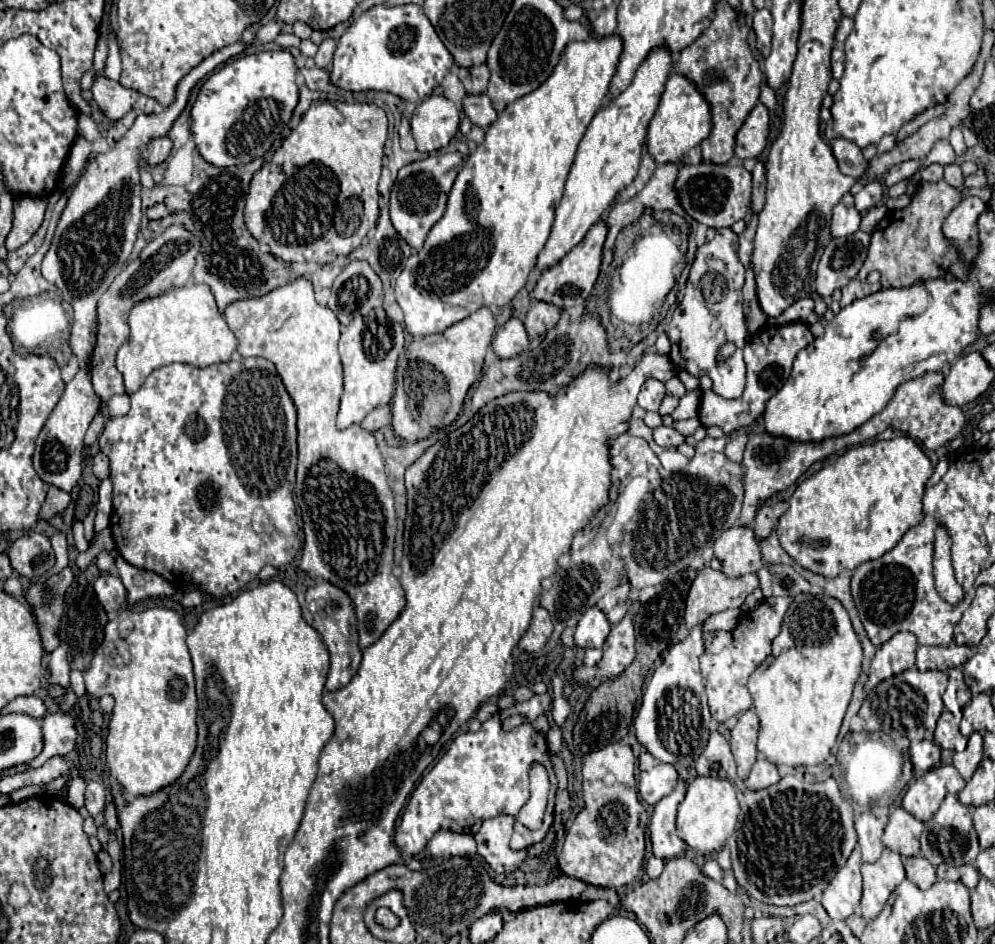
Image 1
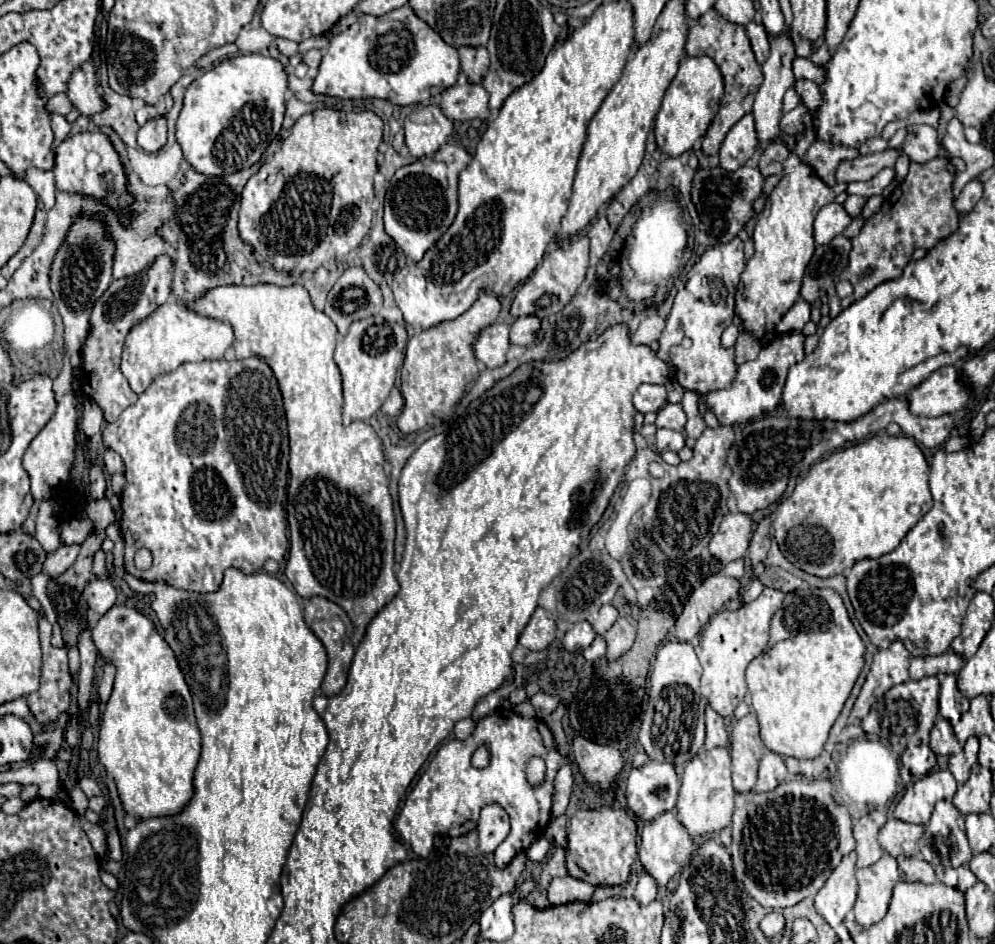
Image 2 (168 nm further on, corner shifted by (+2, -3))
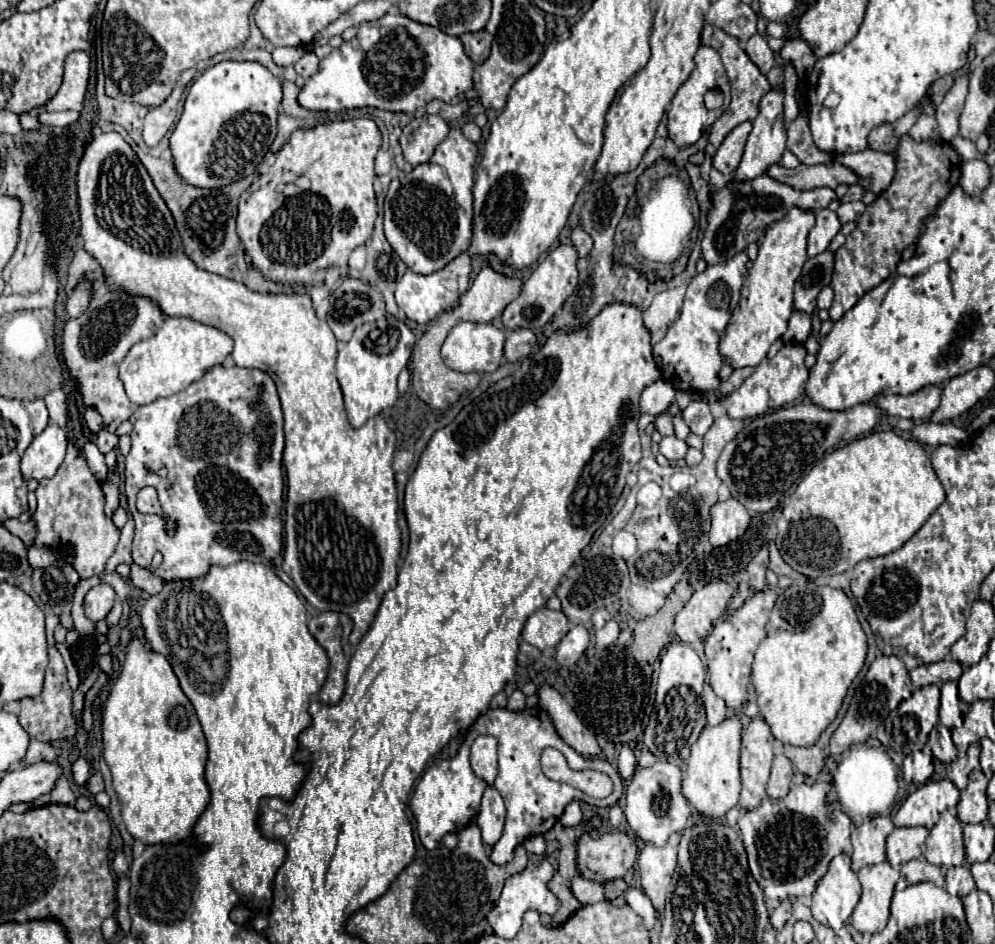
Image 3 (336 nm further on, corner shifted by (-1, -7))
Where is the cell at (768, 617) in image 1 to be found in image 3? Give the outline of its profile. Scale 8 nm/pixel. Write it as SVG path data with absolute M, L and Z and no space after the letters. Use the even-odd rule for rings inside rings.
M775 590L755 592L739 610L717 620L713 632L705 640L705 656L709 666L709 684L713 692L727 702L729 710L739 710L749 698L749 676L753 654L759 642L765 638L765 624L769 620L769 612L777 600Z

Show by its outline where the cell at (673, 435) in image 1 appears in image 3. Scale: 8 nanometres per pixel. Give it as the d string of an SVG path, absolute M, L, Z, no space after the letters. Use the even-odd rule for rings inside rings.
M665 436L663 440L661 440L661 444L659 444L659 450L661 450L661 454L667 458L667 460L671 460L671 462L677 462L677 460L681 460L685 454L687 454L687 442L685 440L679 440L677 436Z

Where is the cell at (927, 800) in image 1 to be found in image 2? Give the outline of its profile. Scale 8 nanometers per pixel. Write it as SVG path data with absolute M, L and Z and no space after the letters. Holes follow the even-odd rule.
M938 770L926 774L914 786L906 790L898 806L894 808L894 816L912 824L926 824L938 800L952 800L956 792L956 780L950 770Z

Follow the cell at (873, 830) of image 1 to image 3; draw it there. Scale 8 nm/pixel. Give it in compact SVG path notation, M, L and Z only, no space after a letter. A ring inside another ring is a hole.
M875 816L851 832L851 868L859 872L859 868L869 864L885 862L885 838L893 832L893 822L889 816Z

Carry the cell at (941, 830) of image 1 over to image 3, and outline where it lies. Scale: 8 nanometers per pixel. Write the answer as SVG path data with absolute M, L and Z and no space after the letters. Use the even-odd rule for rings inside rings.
M943 812L939 822L931 828L927 836L925 858L931 864L951 868L965 862L965 846L961 834L961 822L951 812Z

